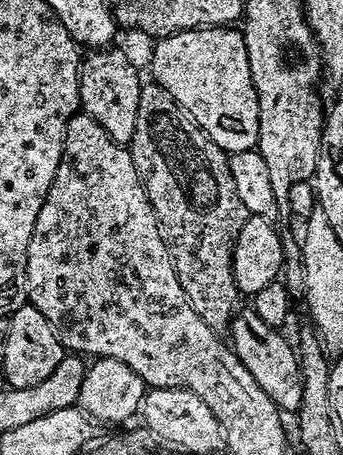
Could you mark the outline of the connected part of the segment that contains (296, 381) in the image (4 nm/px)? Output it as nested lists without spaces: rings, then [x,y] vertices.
[[[245,306],[229,323],[227,336],[231,341],[233,353],[240,358],[243,366],[247,366],[247,370],[251,370],[251,378],[255,378],[259,386],[263,386],[263,390],[282,413],[293,414],[300,408],[303,398],[301,368],[297,364],[294,345],[290,341],[288,344],[277,332],[280,331],[274,325],[268,324],[259,313],[253,311],[252,307]]]

